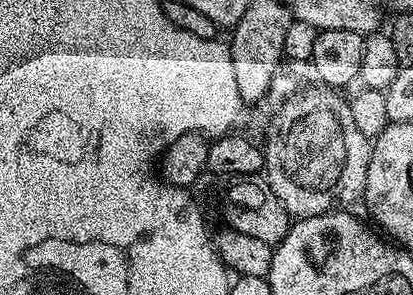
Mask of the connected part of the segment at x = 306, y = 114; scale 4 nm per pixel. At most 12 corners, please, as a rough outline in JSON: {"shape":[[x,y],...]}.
{"shape":[[330,88],[266,130],[264,180],[295,219],[359,201],[371,139]]}

